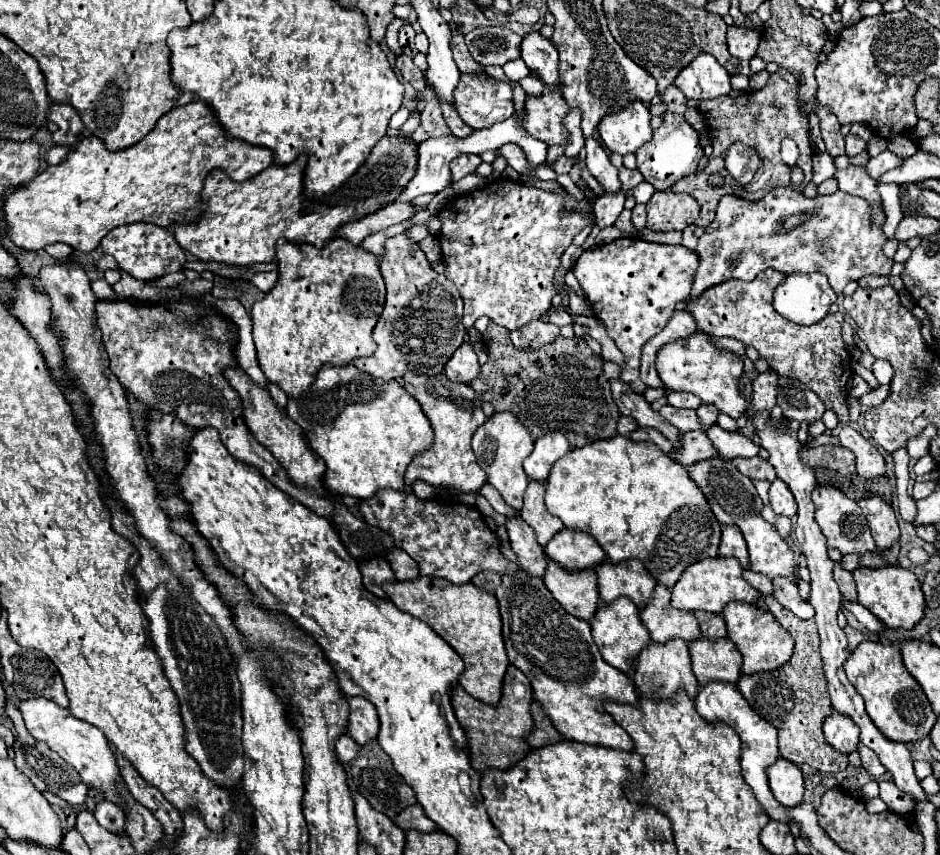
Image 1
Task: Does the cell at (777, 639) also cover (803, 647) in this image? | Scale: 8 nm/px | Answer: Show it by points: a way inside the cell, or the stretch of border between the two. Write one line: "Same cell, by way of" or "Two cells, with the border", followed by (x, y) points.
Two cells, with the border (741, 673), (750, 675), (776, 670), (776, 668), (787, 664), (788, 660), (792, 657), (794, 639), (787, 630), (780, 626), (776, 617), (768, 610)

